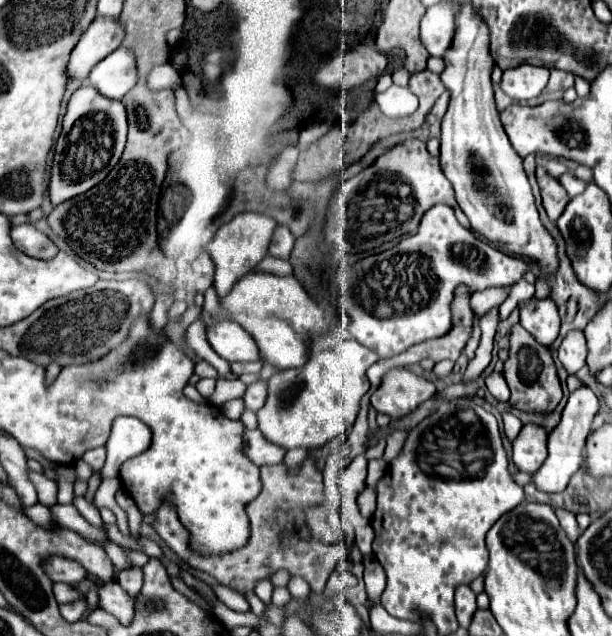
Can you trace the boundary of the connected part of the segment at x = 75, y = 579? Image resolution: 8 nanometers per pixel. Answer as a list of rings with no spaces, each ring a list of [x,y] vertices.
[[[50,557],[44,563],[44,571],[48,573],[48,577],[52,577],[52,581],[62,581],[68,585],[78,585],[80,581],[88,577],[82,565],[78,565],[72,559],[64,559],[64,557]]]

